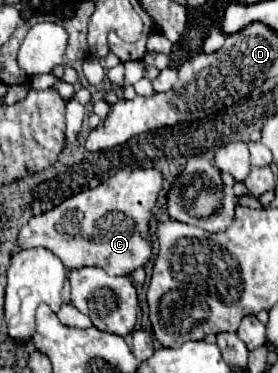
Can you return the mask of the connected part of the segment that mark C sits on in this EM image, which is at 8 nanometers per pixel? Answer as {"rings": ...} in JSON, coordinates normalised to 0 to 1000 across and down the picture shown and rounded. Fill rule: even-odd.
{"rings":[[[554,450],[432,456],[360,499],[302,509],[230,536],[216,552],[108,584],[65,627],[65,654],[72,665],[151,660],[194,676],[252,724],[353,713],[403,740],[468,735],[482,718],[518,713],[540,692],[540,654],[525,633],[576,499],[583,466]]]}

